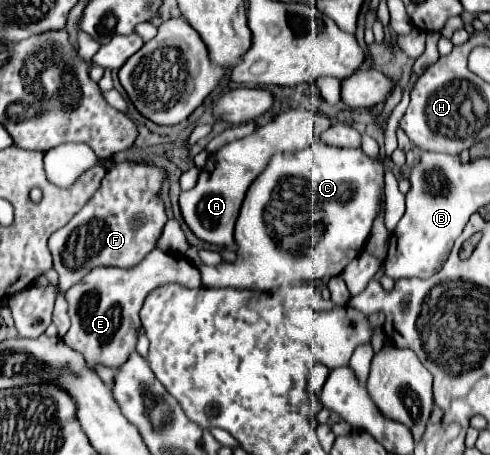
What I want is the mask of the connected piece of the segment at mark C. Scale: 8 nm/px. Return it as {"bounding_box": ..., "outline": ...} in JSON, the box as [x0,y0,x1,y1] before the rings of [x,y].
{"bounding_box":[202,141,384,291],"outline":[[[314,141],[312,145],[308,145],[302,151],[294,151],[294,153],[276,153],[268,167],[252,181],[252,185],[248,187],[248,195],[244,197],[238,221],[236,221],[236,245],[240,249],[242,261],[238,267],[234,267],[234,262],[224,262],[220,265],[210,266],[202,265],[202,281],[204,287],[234,287],[234,289],[254,289],[254,291],[270,291],[274,287],[280,287],[282,283],[300,283],[300,281],[314,281],[314,279],[322,279],[322,277],[334,277],[340,275],[344,271],[344,267],[356,259],[362,253],[362,247],[370,235],[372,229],[372,221],[376,217],[376,209],[378,209],[378,201],[380,201],[380,193],[382,193],[382,185],[384,185],[384,163],[382,161],[374,161],[370,157],[364,155],[362,149],[342,149],[342,147],[332,147],[326,145],[322,141]]]}

